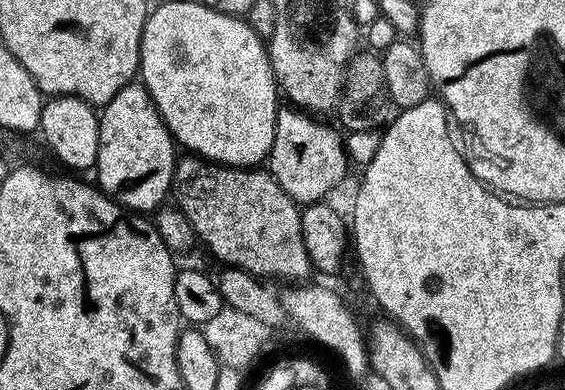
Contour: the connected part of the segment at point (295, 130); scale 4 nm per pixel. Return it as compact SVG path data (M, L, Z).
M280 106L276 110L274 142L268 151L266 168L278 186L282 186L282 190L286 190L286 194L290 194L290 198L301 206L323 201L327 197L324 195L334 191L348 172L345 137L335 127L332 129L320 120L323 119L295 106Z

